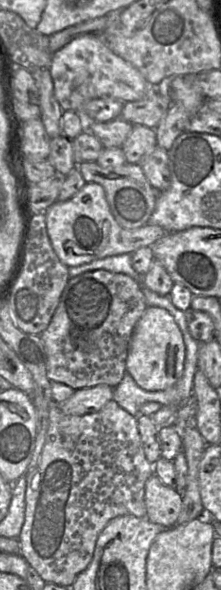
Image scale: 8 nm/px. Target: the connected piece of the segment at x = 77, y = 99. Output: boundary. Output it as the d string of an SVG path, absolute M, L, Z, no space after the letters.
M101 35L73 38L52 54L50 73L54 96L63 111L77 112L86 102L110 97L123 102L141 100L151 87L141 72L110 49Z

